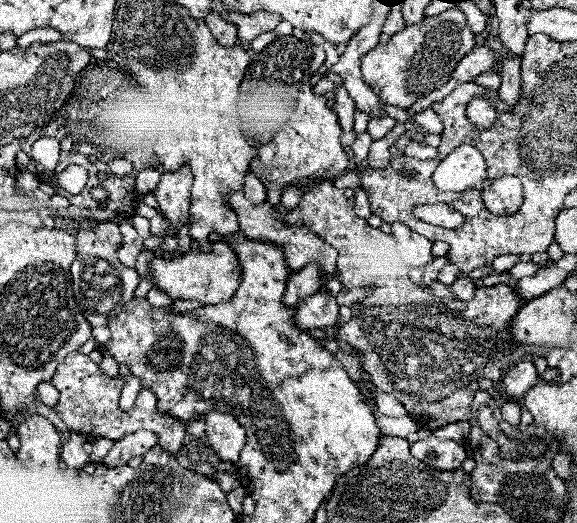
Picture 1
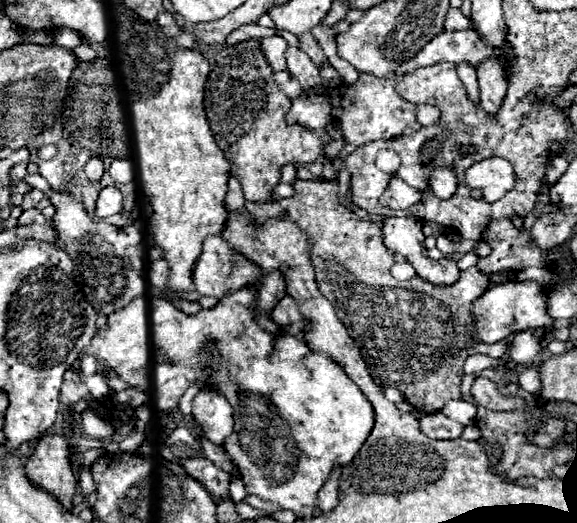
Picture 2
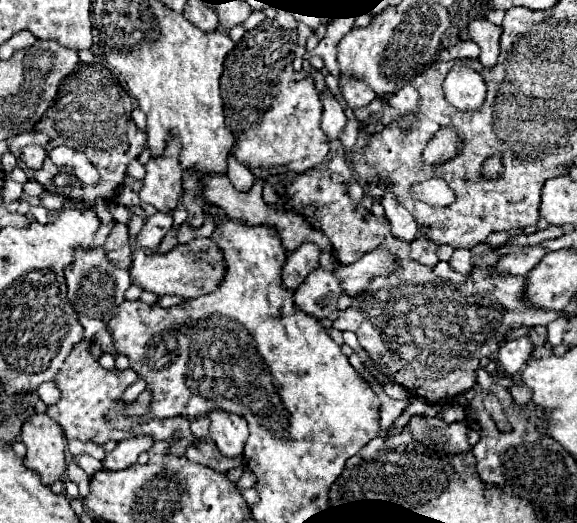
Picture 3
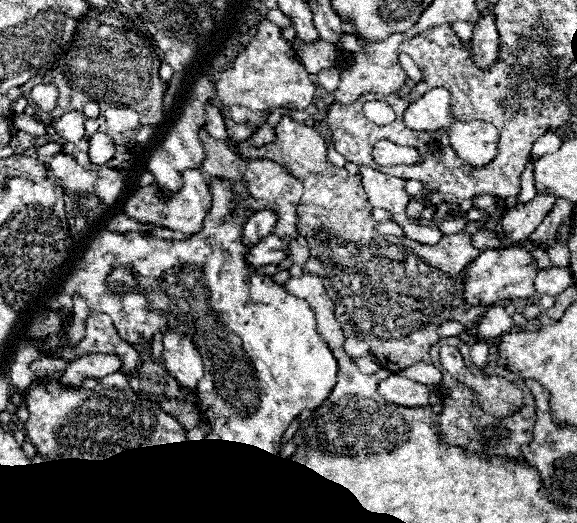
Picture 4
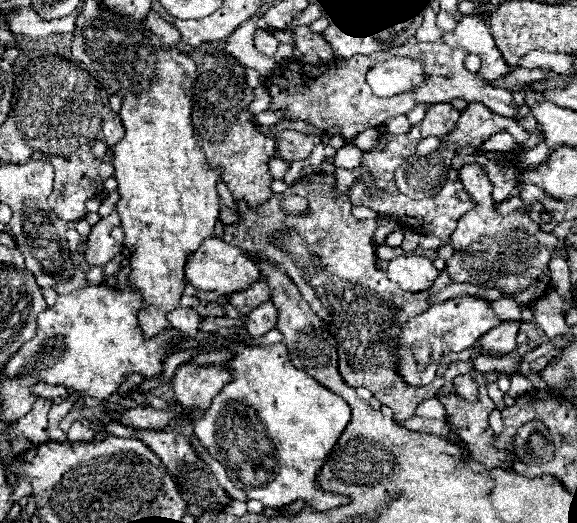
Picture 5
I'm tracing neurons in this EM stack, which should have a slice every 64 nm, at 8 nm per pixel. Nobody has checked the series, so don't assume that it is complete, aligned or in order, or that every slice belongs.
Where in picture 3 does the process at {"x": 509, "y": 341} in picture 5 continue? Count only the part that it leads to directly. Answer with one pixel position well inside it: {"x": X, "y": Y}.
{"x": 514, "y": 354}

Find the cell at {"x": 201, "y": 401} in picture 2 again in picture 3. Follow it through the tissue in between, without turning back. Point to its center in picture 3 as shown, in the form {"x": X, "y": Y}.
{"x": 229, "y": 433}

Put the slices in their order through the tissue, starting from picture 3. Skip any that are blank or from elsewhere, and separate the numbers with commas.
3, 1, 4, 2, 5

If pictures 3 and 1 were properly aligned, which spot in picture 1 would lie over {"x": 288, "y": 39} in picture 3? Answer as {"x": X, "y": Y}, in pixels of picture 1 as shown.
{"x": 310, "y": 51}

